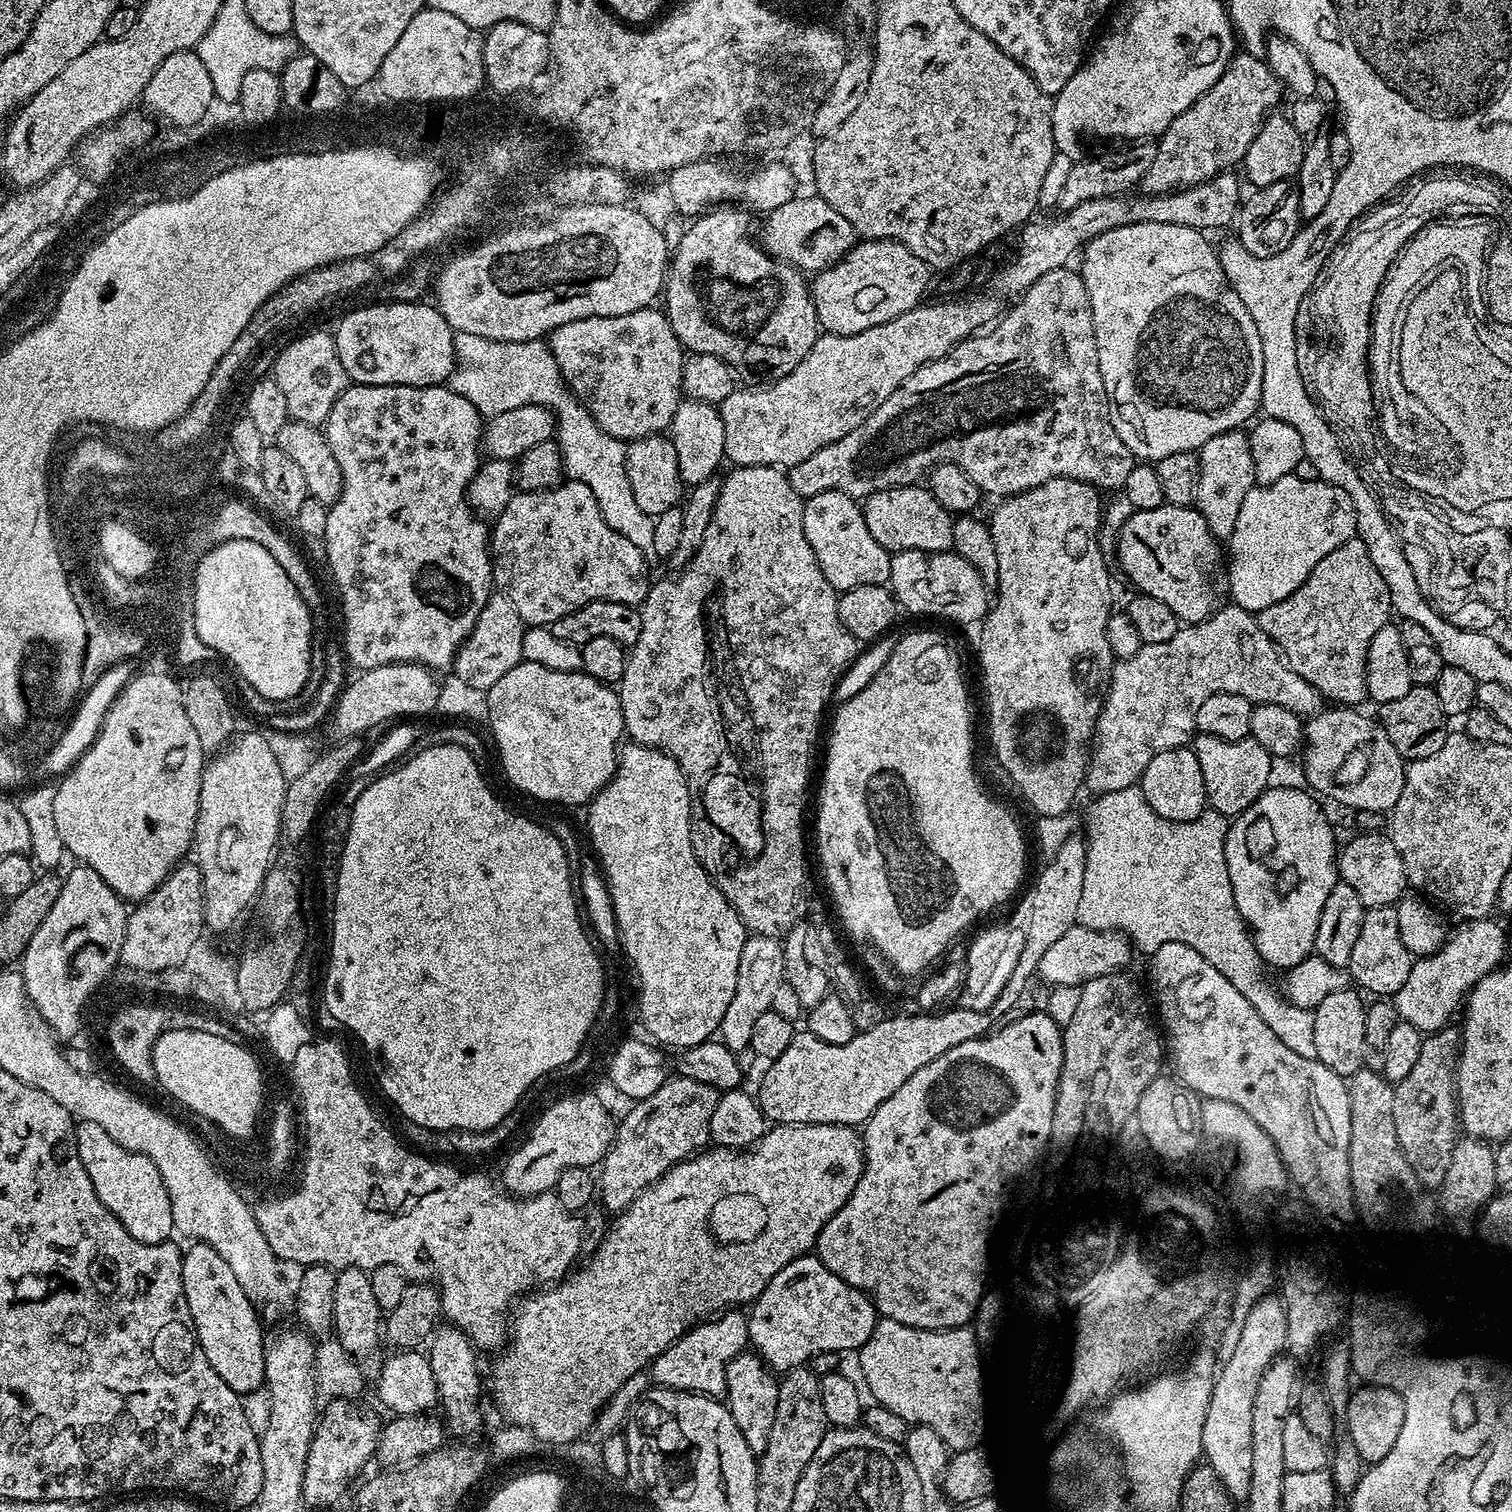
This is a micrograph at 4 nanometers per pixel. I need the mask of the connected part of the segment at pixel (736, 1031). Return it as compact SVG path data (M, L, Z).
M755 933L745 937L738 962L738 977L735 983L734 998L726 1006L718 1029L721 1042L733 1052L748 1048L755 1019L772 1007L775 987L783 983L784 952L781 943L768 934Z

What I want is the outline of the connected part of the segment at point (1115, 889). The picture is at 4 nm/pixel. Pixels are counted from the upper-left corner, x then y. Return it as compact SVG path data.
M1138 786L1102 792L1093 800L1096 801L1088 808L1088 849L1086 872L1082 878L1082 898L1078 901L1079 923L1096 931L1115 929L1123 932L1137 949L1146 948L1149 953L1166 942L1182 942L1192 946L1237 987L1238 993L1254 1006L1263 1022L1282 1043L1295 1054L1315 1057L1313 1009L1292 1004L1284 994L1276 996L1275 990L1264 984L1264 976L1260 973L1262 961L1256 955L1250 929L1234 902L1234 890L1230 886L1224 854L1229 817L1215 810L1205 810L1190 822L1170 822L1154 814Z

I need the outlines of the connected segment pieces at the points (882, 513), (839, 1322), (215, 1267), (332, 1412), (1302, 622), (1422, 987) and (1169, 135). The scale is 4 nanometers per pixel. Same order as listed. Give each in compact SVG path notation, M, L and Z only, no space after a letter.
M908 484L904 488L887 488L875 492L863 501L862 507L866 518L866 527L878 546L882 546L889 554L897 552L947 552L952 548L953 517L933 498L927 487L920 488L916 484Z
M816 1254L799 1256L782 1266L766 1290L752 1301L747 1317L751 1347L776 1374L807 1365L811 1356L818 1358L824 1352L858 1350L873 1339L878 1326L878 1313L871 1300L838 1278Z
M192 1242L187 1245L183 1253L182 1262L182 1290L186 1294L186 1306L190 1306L190 1318L192 1329L196 1331L196 1340L202 1346L202 1354L206 1354L206 1362L214 1366L214 1374L230 1386L230 1390L247 1394L256 1392L265 1387L264 1382L264 1337L266 1328L260 1325L261 1317L258 1315L257 1305L253 1304L250 1298L238 1286L238 1278L234 1278L234 1270L222 1259L222 1254L209 1244Z
M329 1399L326 1404L312 1429L312 1441L302 1478L302 1500L312 1508L324 1508L327 1504L339 1502L340 1495L347 1490L356 1472L362 1471L364 1463L375 1457L382 1427L382 1420L359 1408L351 1399Z
M1358 538L1348 540L1338 546L1336 550L1330 551L1330 554L1322 558L1320 562L1311 570L1309 577L1289 597L1284 601L1276 602L1266 609L1262 609L1258 613L1260 629L1268 635L1273 644L1280 650L1284 661L1290 666L1290 670L1294 670L1294 674L1298 674L1298 678L1304 678L1306 682L1310 682L1310 686L1314 686L1314 690L1318 690L1321 697L1325 701L1335 702L1340 706L1360 706L1363 700L1368 696L1368 683L1366 682L1366 662L1368 660L1368 650L1370 642L1374 638L1374 634L1378 634L1378 630L1382 630L1382 626L1386 626L1393 619L1394 613L1392 603L1390 602L1390 590L1386 590L1386 582L1382 579L1382 574L1378 574L1378 569L1374 567L1374 562L1370 562L1370 550L1366 550L1366 546Z
M1484 917L1462 922L1458 930L1451 933L1443 949L1413 961L1406 982L1392 998L1397 1015L1405 1023L1415 1026L1422 1034L1440 1031L1454 1010L1459 1009L1471 984L1505 961L1508 940L1503 928L1494 921Z
M1233 55L1228 69L1206 90L1206 94L1194 101L1189 108L1182 110L1174 122L1155 141L1156 153L1154 162L1150 162L1150 170L1146 170L1142 181L1145 193L1162 196L1170 192L1178 192L1181 188L1193 188L1195 184L1206 182L1210 178L1219 176L1221 172L1235 169L1243 161L1246 150L1250 150L1250 142L1258 134L1258 130L1269 116L1273 115L1276 103L1280 100L1282 85L1280 79L1268 69L1267 63L1256 56Z

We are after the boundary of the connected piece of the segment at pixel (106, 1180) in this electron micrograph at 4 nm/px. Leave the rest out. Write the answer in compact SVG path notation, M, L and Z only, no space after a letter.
M82 1120L76 1124L76 1145L78 1158L82 1158L82 1166L86 1174L90 1174L90 1182L98 1194L98 1198L126 1226L128 1233L138 1242L162 1244L173 1235L174 1225L170 1198L166 1194L166 1186L162 1182L162 1174L158 1174L158 1166L137 1152L126 1150L98 1126L98 1122Z

